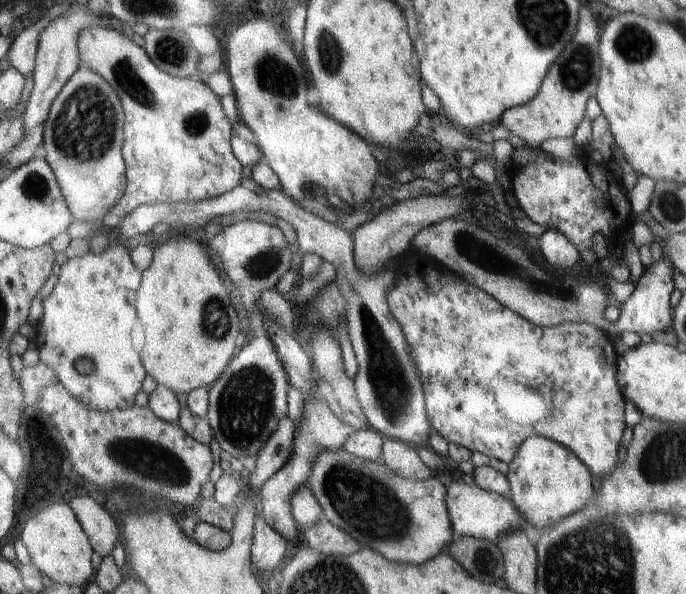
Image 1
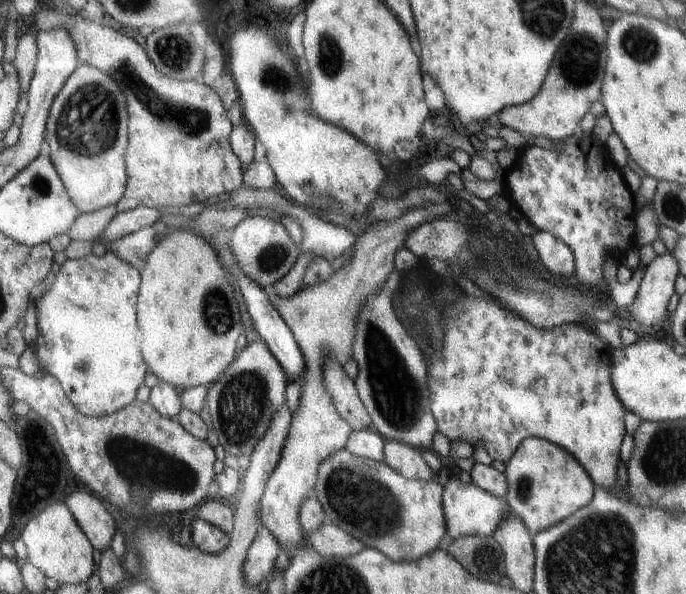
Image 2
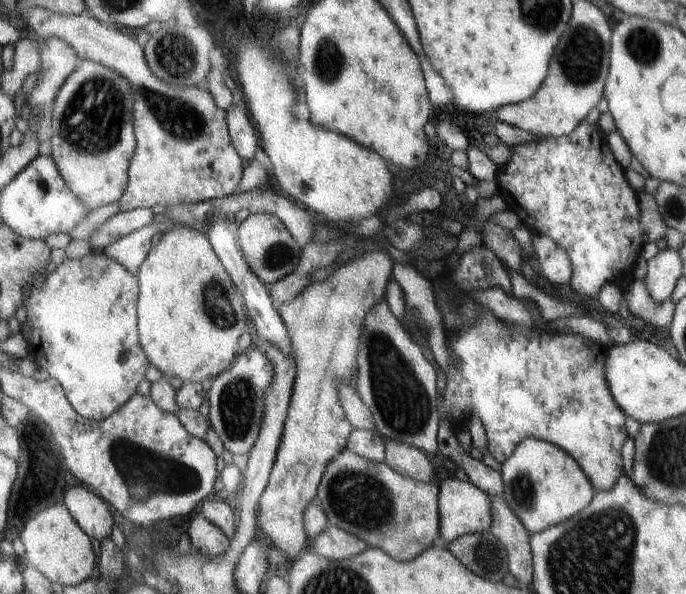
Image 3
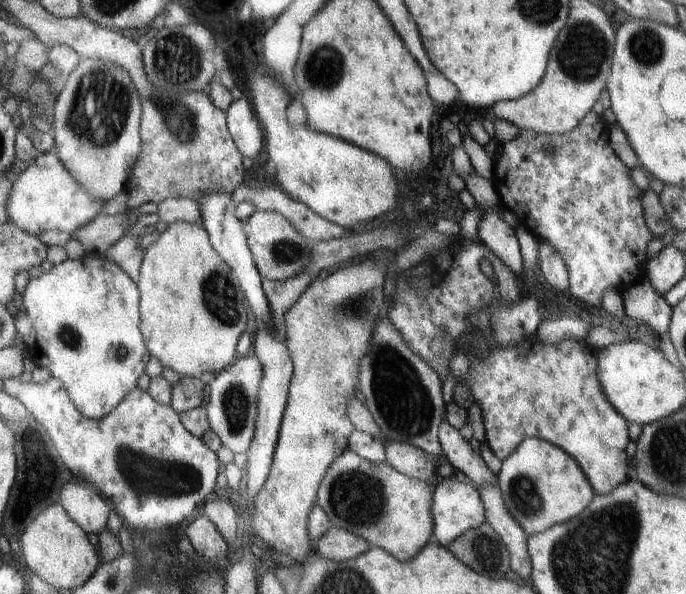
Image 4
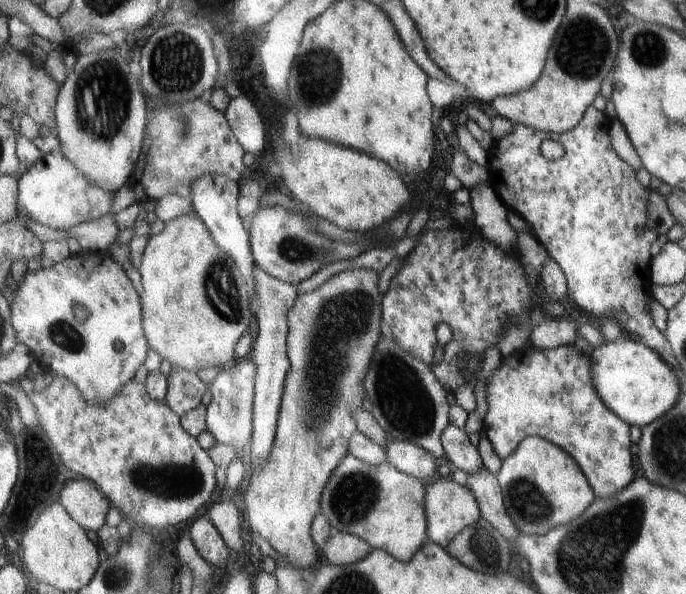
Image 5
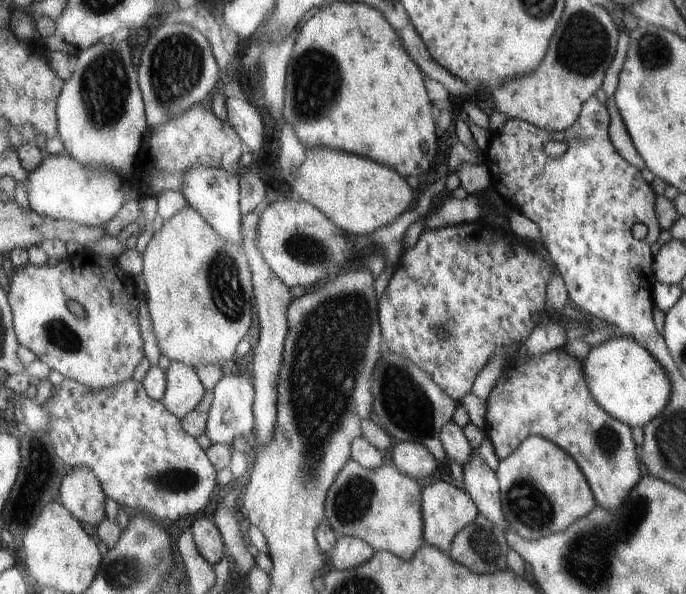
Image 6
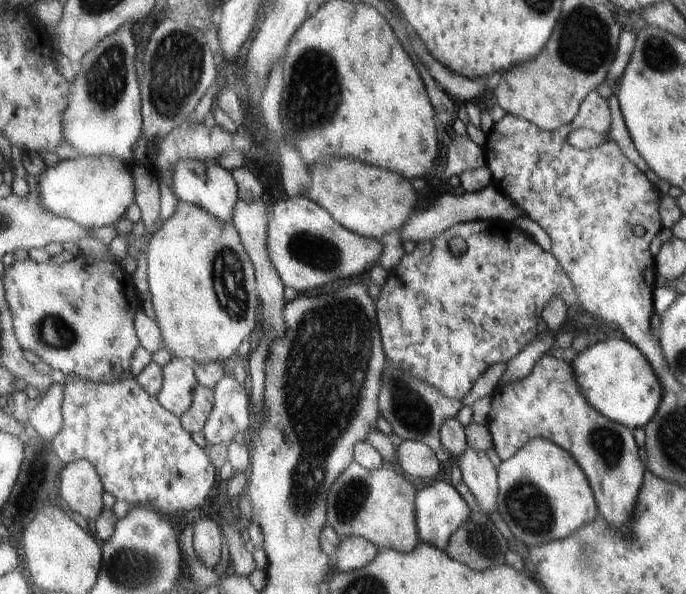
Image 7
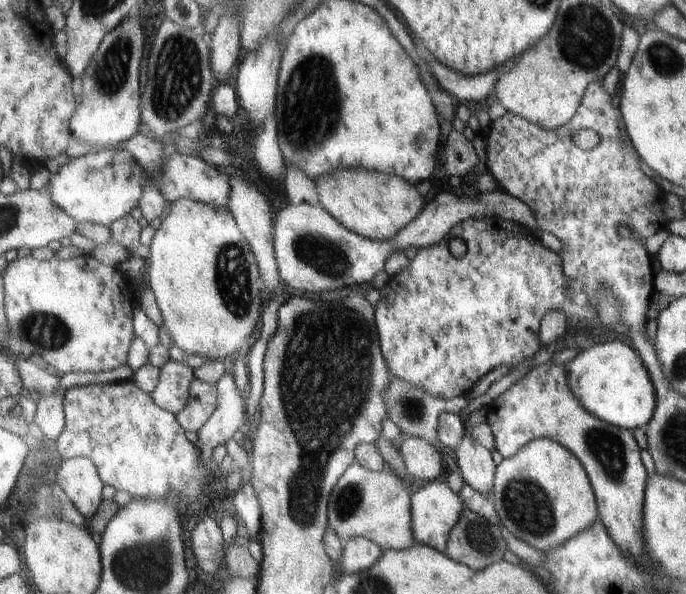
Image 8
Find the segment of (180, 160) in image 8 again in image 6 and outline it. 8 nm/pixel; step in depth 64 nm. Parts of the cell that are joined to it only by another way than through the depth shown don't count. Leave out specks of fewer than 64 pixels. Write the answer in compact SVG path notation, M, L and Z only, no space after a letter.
M195 166L187 170L183 178L183 192L188 204L197 208L205 220L219 232L226 242L233 242L237 248L243 248L243 230L241 230L240 180L238 175L231 174L223 168Z

